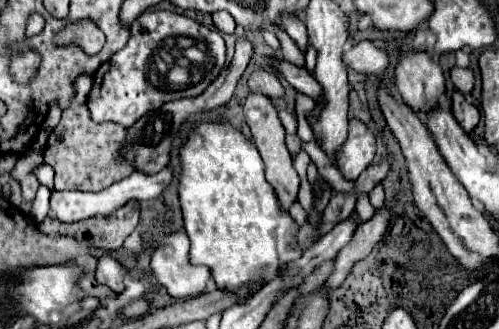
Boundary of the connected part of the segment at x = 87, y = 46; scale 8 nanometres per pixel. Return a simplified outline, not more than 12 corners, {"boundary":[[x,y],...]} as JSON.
{"boundary":[[92,20],[68,24],[55,38],[88,54],[104,46],[104,32]]}

